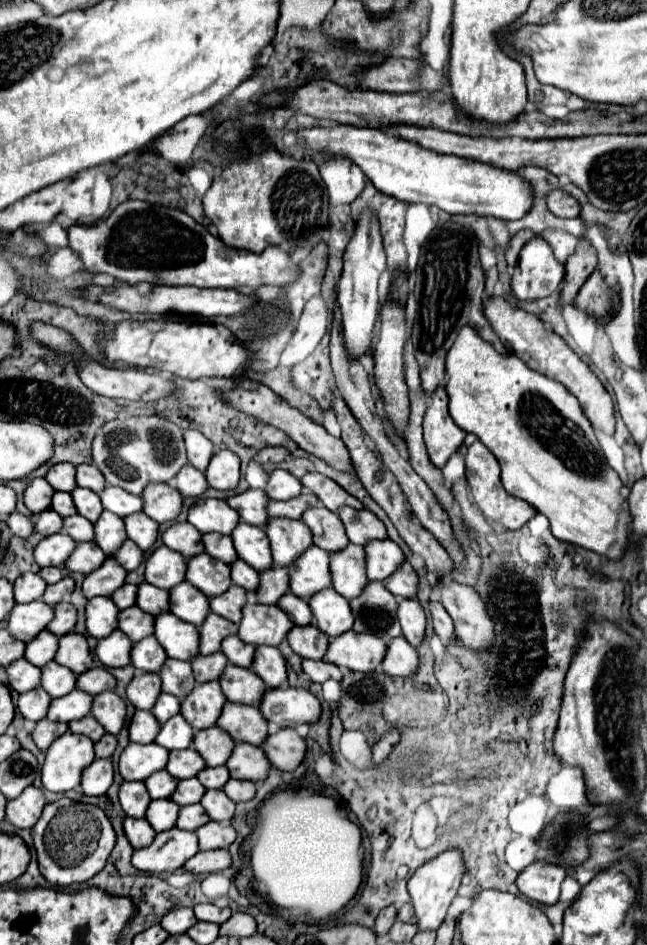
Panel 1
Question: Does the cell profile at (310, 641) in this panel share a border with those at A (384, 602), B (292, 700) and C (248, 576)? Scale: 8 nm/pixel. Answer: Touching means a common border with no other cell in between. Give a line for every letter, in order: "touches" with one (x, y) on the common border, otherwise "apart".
A: apart
B: apart
C: apart

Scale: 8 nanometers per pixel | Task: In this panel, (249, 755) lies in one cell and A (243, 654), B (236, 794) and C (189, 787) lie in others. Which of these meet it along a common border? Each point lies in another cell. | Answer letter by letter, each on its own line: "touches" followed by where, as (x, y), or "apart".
A: apart
B: touches (244, 779)
C: apart

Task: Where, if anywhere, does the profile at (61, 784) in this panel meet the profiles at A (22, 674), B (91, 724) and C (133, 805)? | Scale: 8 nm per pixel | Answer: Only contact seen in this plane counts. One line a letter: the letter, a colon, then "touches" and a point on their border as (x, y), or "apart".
A: apart
B: touches (82, 734)
C: apart

